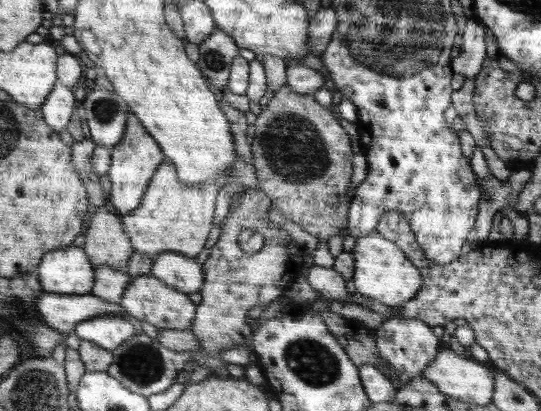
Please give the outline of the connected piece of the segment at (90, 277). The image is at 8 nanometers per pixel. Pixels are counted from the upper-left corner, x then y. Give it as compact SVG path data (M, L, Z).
M71 246L47 254L37 275L46 292L83 295L93 290L95 266L85 249Z

